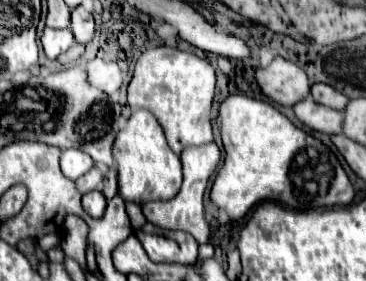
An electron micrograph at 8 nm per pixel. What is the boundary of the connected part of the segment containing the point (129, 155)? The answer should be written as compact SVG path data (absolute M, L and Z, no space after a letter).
M140 109L130 115L126 129L122 129L114 141L114 161L118 165L118 193L124 201L146 203L172 199L182 183L180 157L172 153L166 143L164 131L152 113Z

